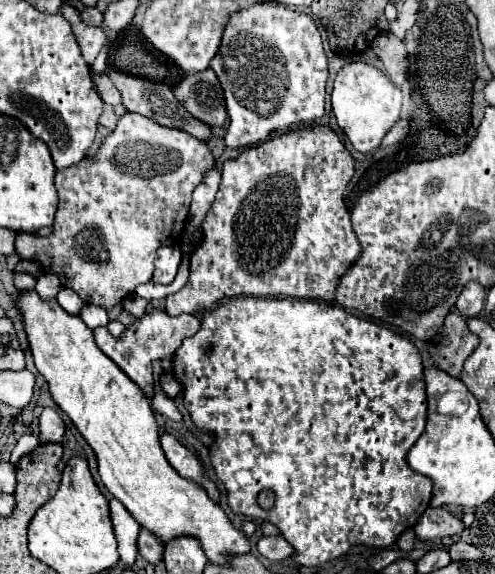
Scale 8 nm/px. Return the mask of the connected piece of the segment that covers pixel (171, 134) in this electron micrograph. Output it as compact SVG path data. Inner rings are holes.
M126 111L92 157L84 157L78 165L70 165L70 169L56 171L60 203L52 233L48 237L18 233L16 253L22 259L38 261L44 271L56 273L62 287L74 289L84 303L100 305L110 311L114 305L120 305L124 297L134 293L138 285L150 283L156 249L180 241L192 191L210 167L214 167L214 157L206 143L200 143L184 131L162 127L148 117Z

